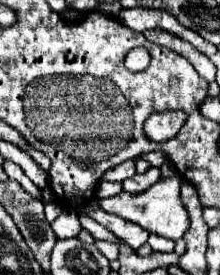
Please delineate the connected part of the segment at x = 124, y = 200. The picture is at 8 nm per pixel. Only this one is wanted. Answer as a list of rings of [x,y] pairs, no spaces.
[[[171,175],[171,177],[163,177],[159,179],[155,185],[151,185],[151,189],[147,189],[145,193],[139,193],[139,195],[129,195],[129,193],[119,193],[115,197],[109,197],[109,199],[99,199],[99,207],[107,213],[113,213],[113,215],[119,215],[123,217],[125,221],[131,221],[131,223],[137,223],[141,225],[143,229],[147,229],[149,233],[157,233],[157,235],[163,235],[167,239],[173,239],[173,241],[179,241],[185,231],[189,229],[189,215],[187,215],[187,209],[183,207],[181,203],[181,197],[179,197],[179,189],[181,189],[181,177],[179,175]]]

